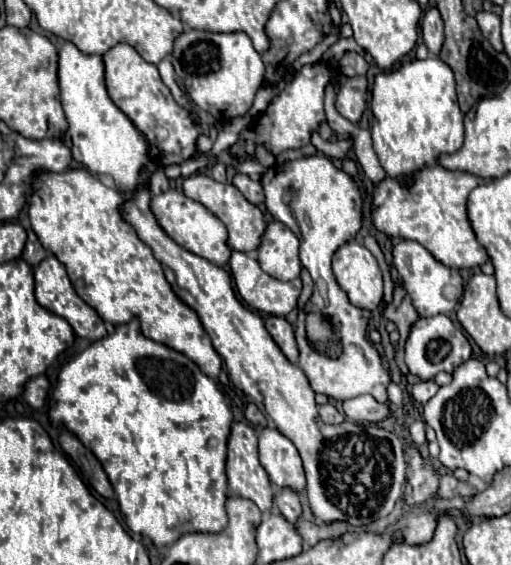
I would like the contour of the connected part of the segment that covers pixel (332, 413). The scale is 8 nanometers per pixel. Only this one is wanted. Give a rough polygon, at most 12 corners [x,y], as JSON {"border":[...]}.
{"border":[[331,403],[319,407],[319,415],[329,425],[345,421],[343,415]]}

